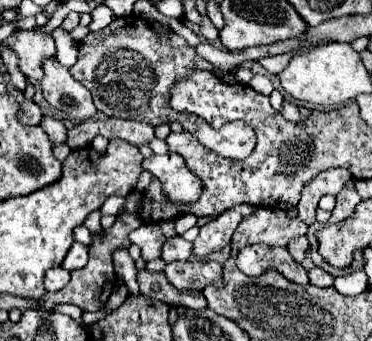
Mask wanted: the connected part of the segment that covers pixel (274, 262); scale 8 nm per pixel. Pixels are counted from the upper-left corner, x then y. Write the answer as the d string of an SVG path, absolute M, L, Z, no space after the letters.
M250 246L238 252L236 266L246 276L260 276L262 272L274 268L282 276L290 278L290 282L308 286L308 272L288 254L286 248L272 246Z

